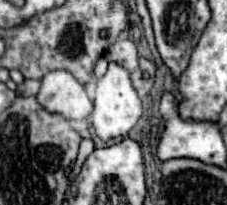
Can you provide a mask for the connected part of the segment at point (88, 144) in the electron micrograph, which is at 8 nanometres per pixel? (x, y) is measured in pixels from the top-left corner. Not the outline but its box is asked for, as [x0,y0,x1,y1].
[70,139,94,181]

